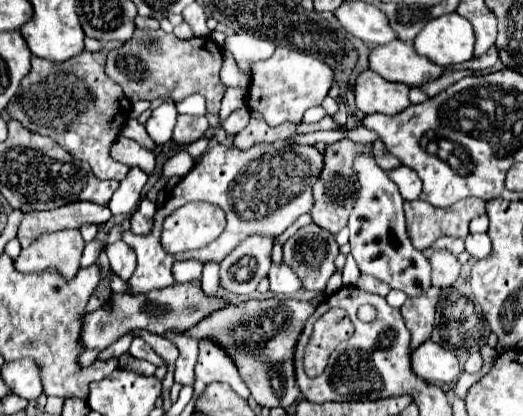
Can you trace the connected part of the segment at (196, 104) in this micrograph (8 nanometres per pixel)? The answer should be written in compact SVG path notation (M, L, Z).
M199 94L189 96L187 100L183 100L183 102L177 104L177 110L179 110L179 114L203 116L203 114L205 114L205 102L203 102L203 96L199 96Z

